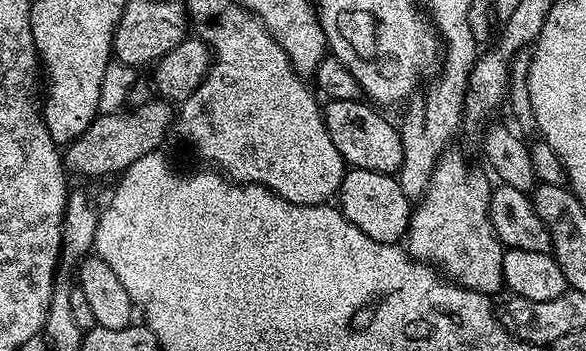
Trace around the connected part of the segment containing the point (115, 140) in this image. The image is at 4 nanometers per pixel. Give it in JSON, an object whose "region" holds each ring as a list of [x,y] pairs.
{"region":[[[153,100],[149,104],[141,104],[117,114],[100,114],[93,120],[93,124],[89,124],[89,128],[85,128],[85,132],[81,132],[81,136],[77,136],[77,140],[66,143],[61,154],[63,165],[72,175],[80,174],[83,178],[103,178],[106,174],[119,176],[134,162],[141,160],[141,156],[154,154],[160,149],[163,137],[172,133],[175,115],[172,103],[166,100]]]}

